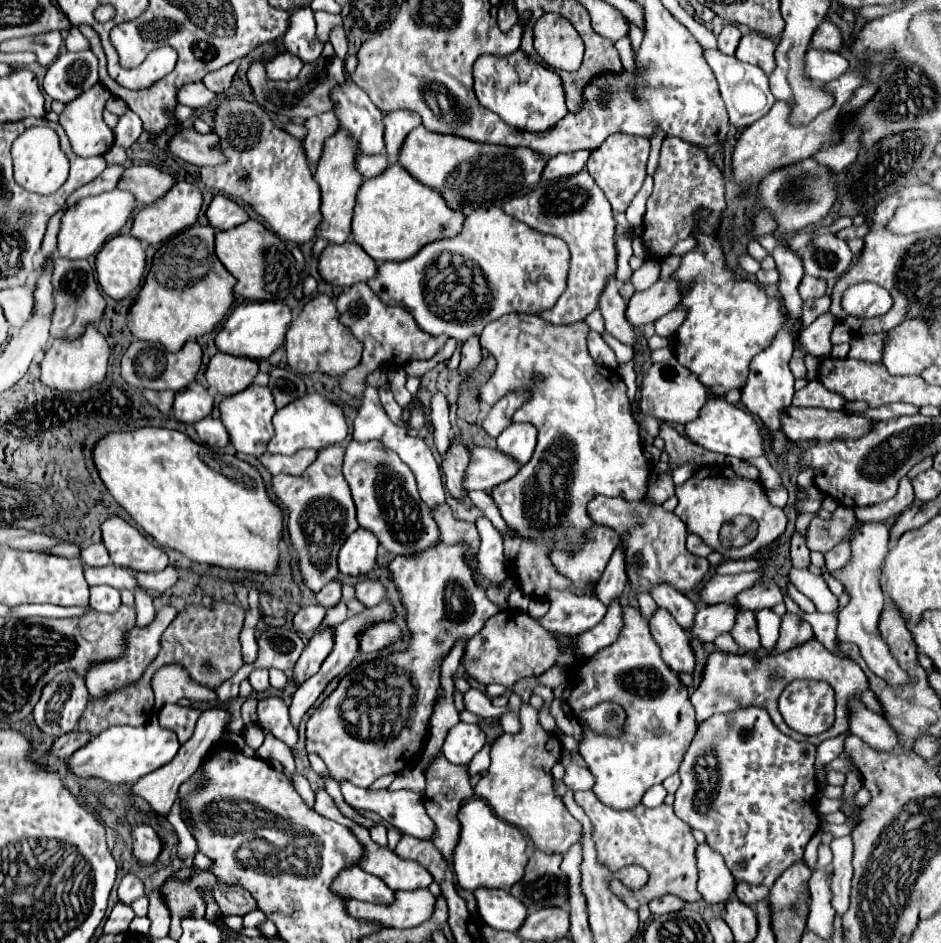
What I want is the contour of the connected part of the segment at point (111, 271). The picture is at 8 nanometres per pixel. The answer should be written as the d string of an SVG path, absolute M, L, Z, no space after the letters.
M118 234L110 238L96 256L96 274L102 290L114 298L126 298L138 288L146 266L144 246L138 238Z

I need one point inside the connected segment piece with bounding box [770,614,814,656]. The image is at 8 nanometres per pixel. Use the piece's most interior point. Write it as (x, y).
(793, 631)

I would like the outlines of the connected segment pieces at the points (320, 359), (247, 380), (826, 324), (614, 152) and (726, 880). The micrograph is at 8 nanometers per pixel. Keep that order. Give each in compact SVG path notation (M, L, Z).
M318 294L302 308L298 318L288 326L284 350L288 356L288 366L294 372L300 372L300 374L324 372L324 374L338 376L360 362L362 344L348 332L346 326L338 322L338 312L332 298L328 298L326 294Z
M214 354L206 368L206 380L222 396L232 396L254 382L258 374L258 362L250 358L238 358L230 354Z
M830 312L818 316L816 320L799 333L798 346L794 348L790 368L796 378L806 378L806 364L804 356L828 356L832 350L830 332L836 320Z
M624 132L608 136L600 148L592 150L592 156L588 158L588 172L596 180L596 184L604 190L606 198L610 200L614 212L626 212L630 200L640 190L644 178L646 178L646 162L650 152L650 140L644 136L630 136Z
M700 844L696 850L698 858L698 892L702 900L710 906L726 904L732 898L732 888L736 888L734 876L728 872L722 856L714 852L708 844Z

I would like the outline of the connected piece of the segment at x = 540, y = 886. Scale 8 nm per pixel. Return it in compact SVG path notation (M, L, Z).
M534 850L522 880L510 888L512 896L516 896L530 912L548 906L566 906L566 876L560 870L560 862L560 854Z

